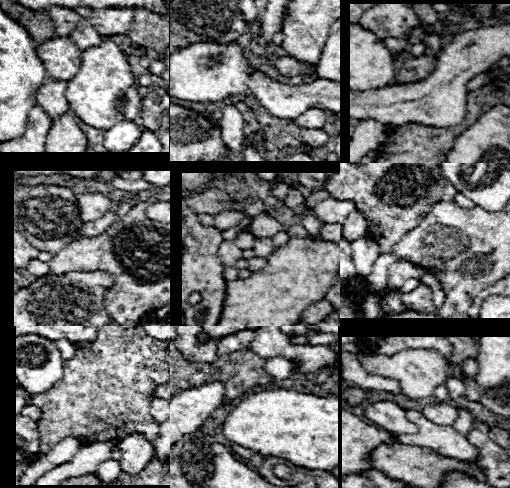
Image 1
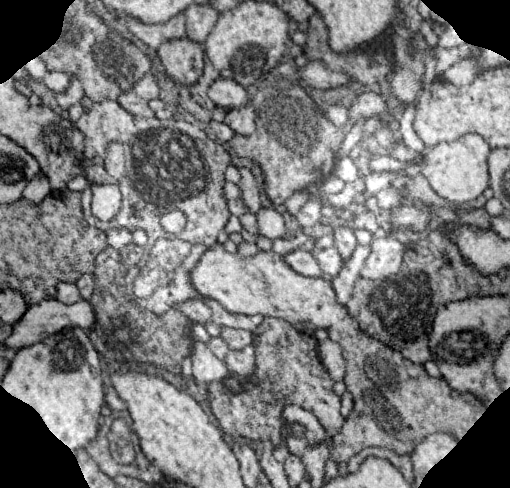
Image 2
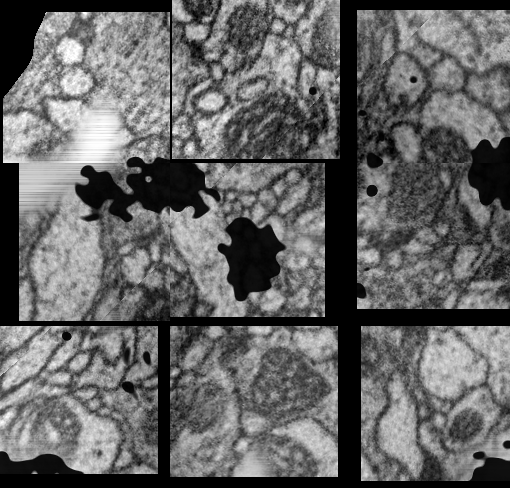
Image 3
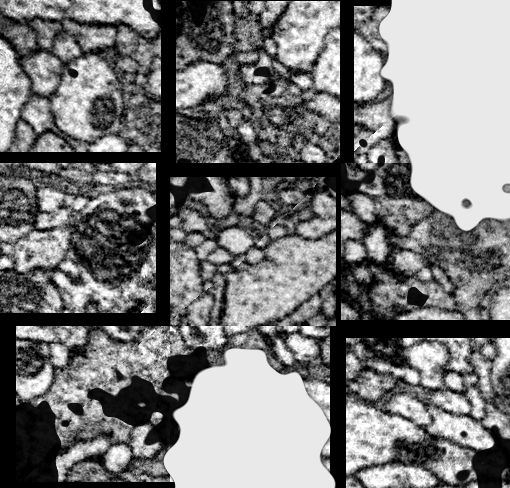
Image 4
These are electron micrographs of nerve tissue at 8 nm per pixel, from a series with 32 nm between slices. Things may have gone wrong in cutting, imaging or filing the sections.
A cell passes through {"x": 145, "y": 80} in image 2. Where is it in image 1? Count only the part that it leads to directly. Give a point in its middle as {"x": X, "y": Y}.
{"x": 93, "y": 207}

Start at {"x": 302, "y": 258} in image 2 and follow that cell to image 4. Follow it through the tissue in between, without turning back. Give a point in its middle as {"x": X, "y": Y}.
{"x": 314, "y": 229}

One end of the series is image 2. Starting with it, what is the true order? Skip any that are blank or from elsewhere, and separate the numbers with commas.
2, 3, 4, 1

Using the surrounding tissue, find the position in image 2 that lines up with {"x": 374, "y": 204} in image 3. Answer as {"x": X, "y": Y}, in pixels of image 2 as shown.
{"x": 283, "y": 159}

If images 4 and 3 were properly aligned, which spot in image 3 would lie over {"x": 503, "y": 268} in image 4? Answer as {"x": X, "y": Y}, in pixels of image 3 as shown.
{"x": 144, "y": 443}

